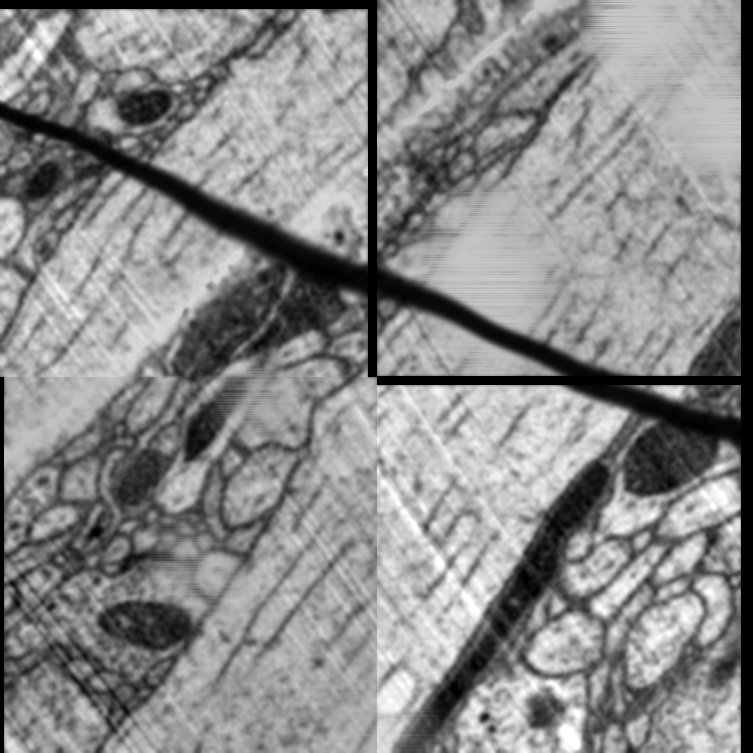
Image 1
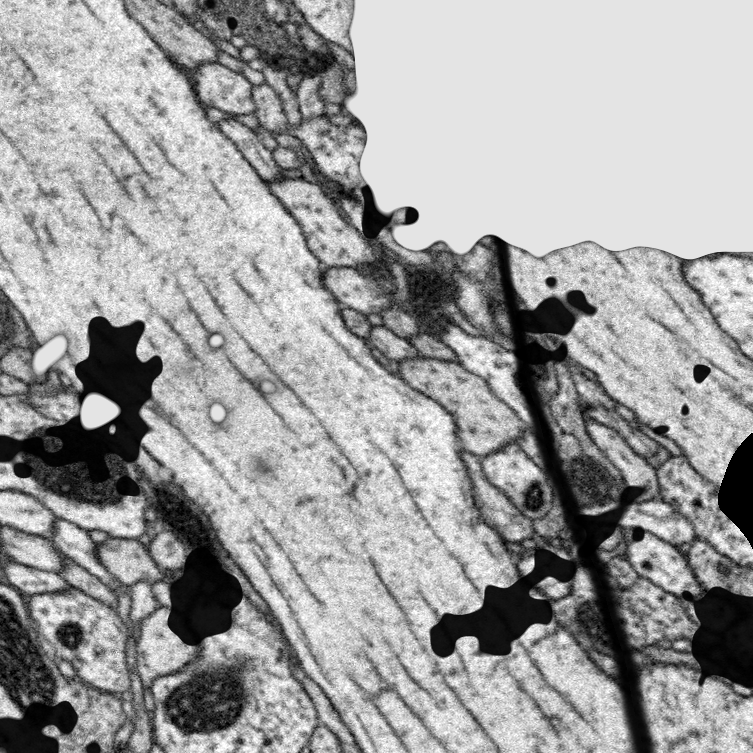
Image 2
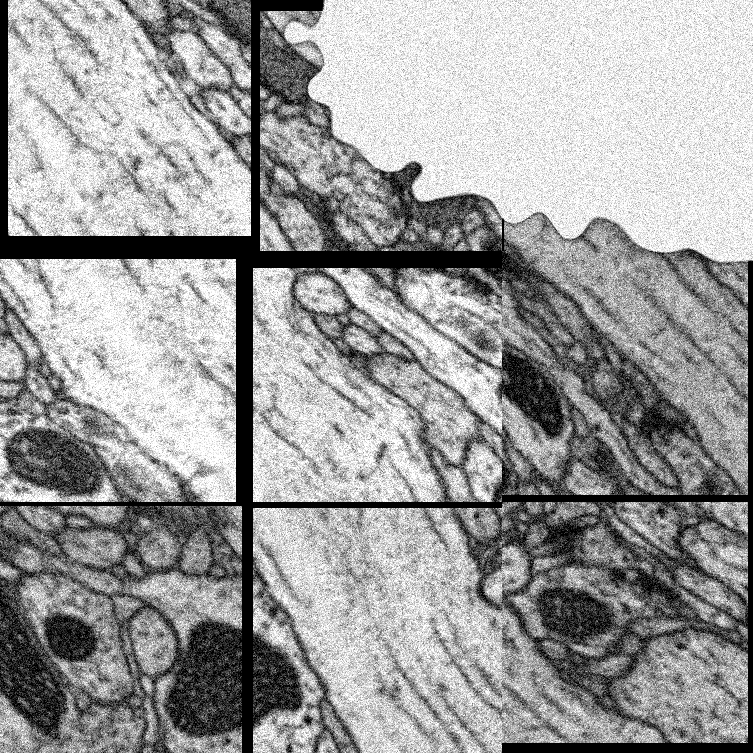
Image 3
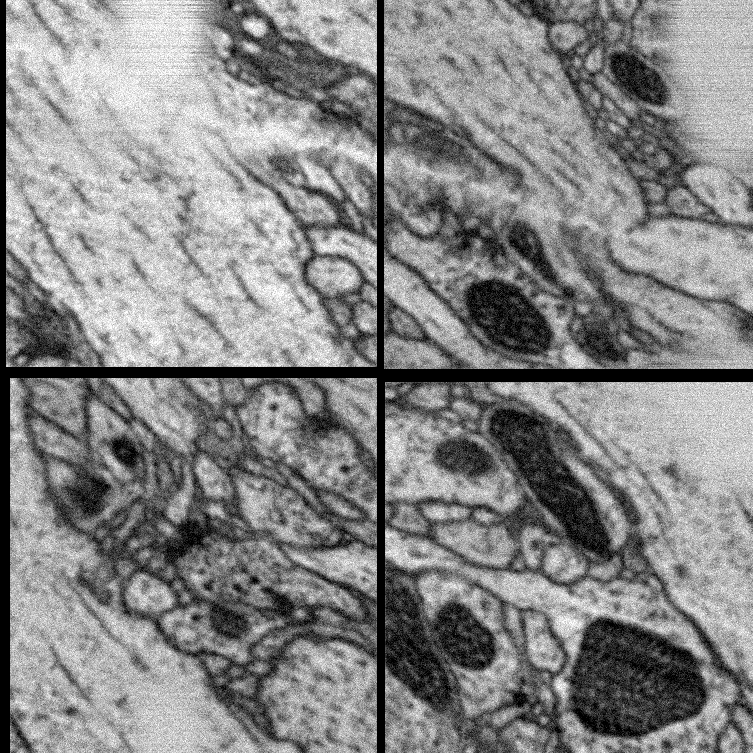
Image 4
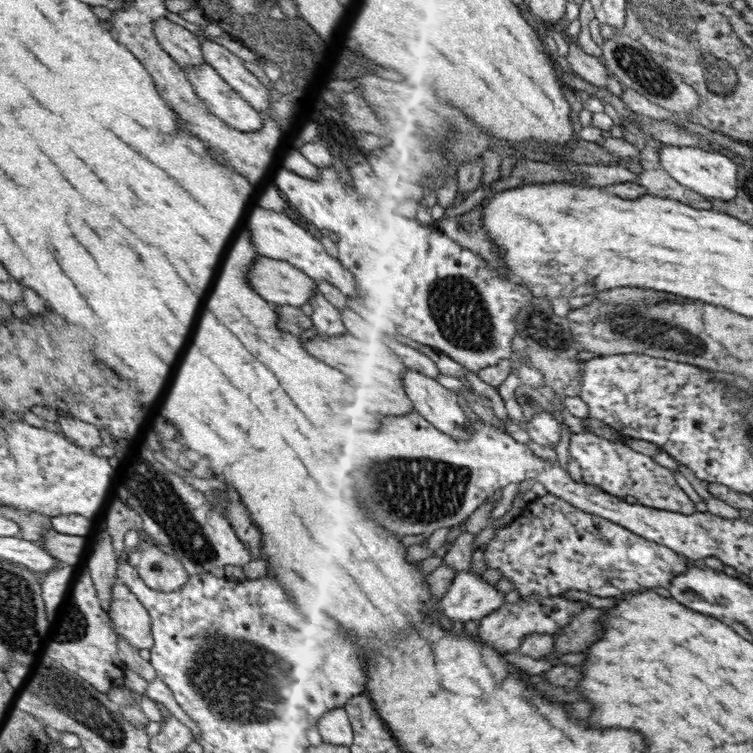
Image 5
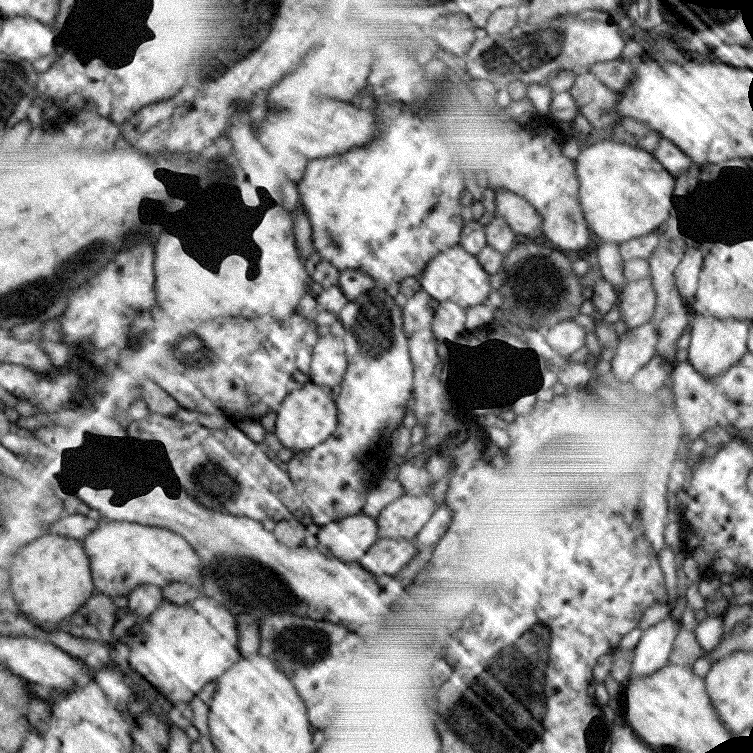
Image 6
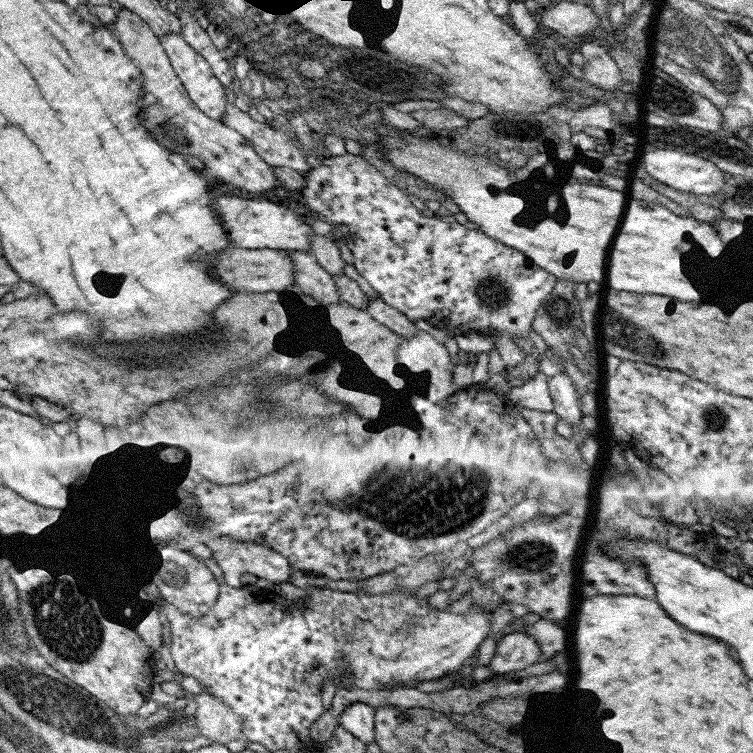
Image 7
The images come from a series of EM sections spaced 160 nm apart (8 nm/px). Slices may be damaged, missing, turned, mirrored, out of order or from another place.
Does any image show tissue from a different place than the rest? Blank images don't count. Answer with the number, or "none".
6

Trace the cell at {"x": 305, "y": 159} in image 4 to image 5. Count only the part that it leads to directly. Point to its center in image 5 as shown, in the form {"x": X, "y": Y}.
{"x": 431, "y": 294}

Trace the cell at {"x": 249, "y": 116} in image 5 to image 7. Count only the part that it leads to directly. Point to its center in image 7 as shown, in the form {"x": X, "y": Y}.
{"x": 198, "y": 80}

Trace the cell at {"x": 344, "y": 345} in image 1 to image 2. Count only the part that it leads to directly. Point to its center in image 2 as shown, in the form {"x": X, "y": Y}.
{"x": 392, "y": 347}

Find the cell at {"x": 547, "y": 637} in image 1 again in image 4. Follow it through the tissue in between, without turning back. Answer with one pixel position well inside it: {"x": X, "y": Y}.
{"x": 543, "y": 652}

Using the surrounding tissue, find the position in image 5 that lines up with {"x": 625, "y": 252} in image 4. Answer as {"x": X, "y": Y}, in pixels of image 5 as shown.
{"x": 589, "y": 247}

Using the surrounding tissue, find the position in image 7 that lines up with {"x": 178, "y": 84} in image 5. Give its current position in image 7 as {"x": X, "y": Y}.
{"x": 175, "y": 84}

